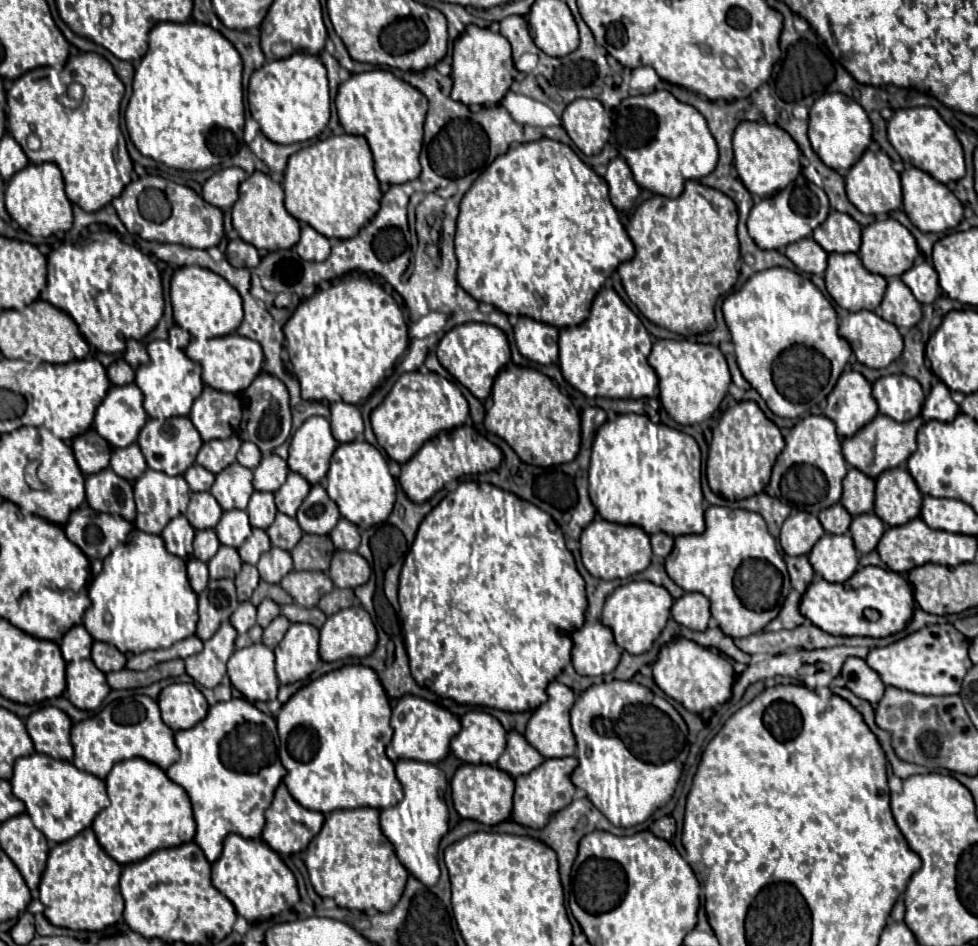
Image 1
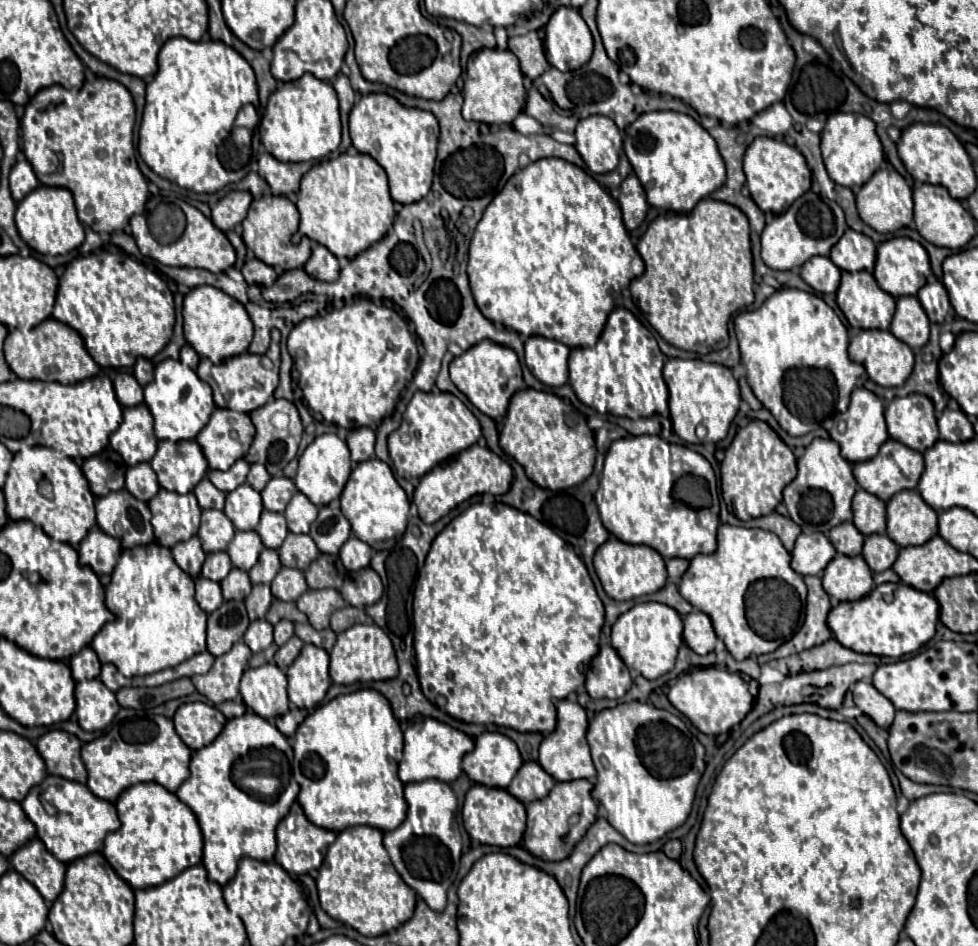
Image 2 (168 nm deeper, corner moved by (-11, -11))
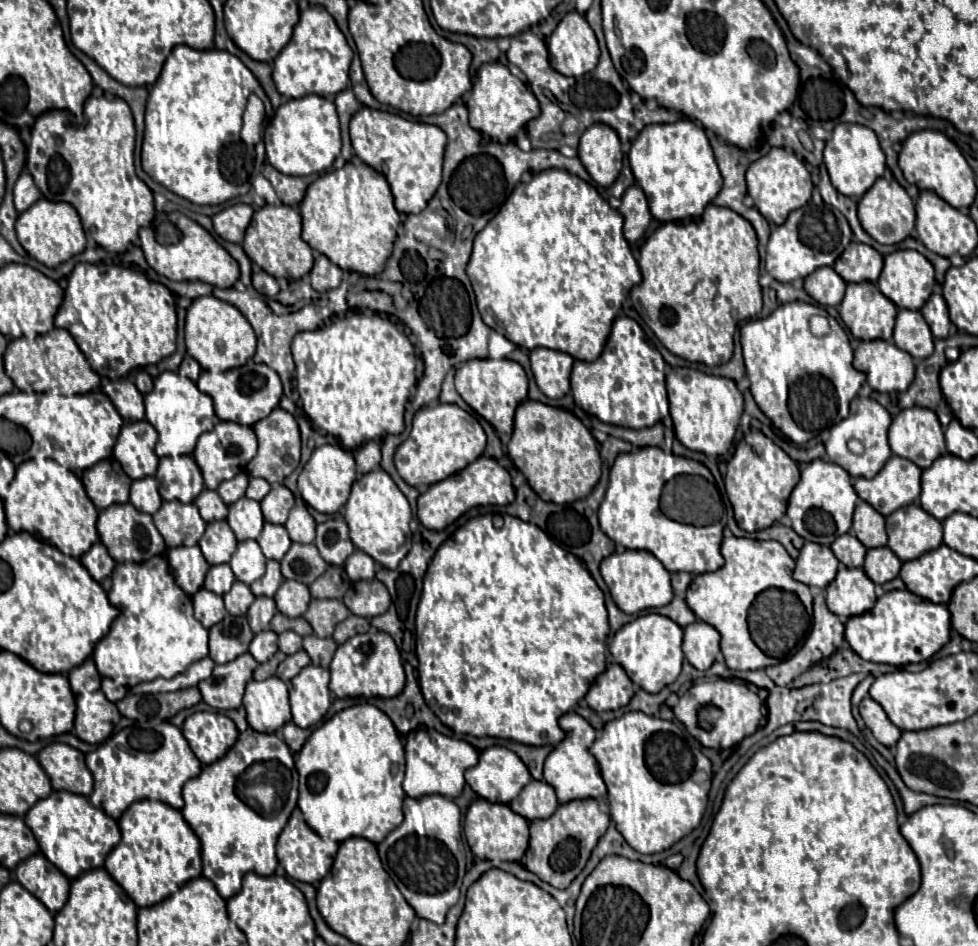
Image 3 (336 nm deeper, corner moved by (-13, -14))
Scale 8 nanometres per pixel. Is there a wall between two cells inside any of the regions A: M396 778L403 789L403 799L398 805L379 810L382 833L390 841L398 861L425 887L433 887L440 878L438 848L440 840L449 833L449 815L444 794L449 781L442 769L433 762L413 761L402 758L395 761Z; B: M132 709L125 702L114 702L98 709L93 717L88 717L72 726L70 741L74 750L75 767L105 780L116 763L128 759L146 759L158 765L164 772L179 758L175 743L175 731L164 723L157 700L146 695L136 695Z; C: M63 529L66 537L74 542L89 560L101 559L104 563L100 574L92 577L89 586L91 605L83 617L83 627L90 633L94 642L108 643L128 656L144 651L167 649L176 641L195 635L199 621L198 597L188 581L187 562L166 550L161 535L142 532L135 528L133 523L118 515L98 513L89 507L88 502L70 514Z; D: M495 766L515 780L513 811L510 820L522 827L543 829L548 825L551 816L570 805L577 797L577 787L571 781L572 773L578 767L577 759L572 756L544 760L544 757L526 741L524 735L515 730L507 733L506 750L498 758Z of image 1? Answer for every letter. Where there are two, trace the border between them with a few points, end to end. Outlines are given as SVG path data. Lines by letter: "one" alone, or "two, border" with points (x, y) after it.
A: one
B: one
C: two, border (133, 526), (125, 539), (102, 559)
D: two, border (545, 760), (529, 772), (521, 774), (515, 780)

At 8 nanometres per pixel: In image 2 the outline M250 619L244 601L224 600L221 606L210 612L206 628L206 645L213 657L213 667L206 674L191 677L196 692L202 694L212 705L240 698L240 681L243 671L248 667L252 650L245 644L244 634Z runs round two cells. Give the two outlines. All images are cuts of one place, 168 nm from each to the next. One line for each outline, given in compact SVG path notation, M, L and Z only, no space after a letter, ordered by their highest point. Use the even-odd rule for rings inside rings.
M224 600L221 606L210 612L206 628L206 645L213 657L221 656L244 639L250 619L244 601Z
M239 640L229 652L215 657L213 667L206 674L191 677L196 692L212 705L240 698L240 681L248 667L252 650Z

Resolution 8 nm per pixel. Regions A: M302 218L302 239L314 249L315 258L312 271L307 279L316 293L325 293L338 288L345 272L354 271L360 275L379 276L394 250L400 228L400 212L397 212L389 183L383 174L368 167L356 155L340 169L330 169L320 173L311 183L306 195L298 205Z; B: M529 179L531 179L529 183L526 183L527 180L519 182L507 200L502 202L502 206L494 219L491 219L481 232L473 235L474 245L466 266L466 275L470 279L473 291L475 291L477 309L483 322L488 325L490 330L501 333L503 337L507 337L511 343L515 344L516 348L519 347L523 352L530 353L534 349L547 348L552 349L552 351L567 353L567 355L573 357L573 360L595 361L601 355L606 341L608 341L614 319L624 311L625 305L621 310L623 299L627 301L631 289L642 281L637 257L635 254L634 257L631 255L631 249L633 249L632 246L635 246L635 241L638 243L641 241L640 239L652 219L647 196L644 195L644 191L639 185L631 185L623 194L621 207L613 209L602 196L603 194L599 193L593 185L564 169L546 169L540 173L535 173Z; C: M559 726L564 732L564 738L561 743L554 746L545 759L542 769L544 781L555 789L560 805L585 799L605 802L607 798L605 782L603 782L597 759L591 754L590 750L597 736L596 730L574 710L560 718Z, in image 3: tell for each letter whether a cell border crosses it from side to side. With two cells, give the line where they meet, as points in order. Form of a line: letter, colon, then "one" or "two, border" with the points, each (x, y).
A: two, border (317, 254), (324, 254), (345, 271)
B: two, border (618, 209), (623, 219), (622, 235), (631, 246)
C: one

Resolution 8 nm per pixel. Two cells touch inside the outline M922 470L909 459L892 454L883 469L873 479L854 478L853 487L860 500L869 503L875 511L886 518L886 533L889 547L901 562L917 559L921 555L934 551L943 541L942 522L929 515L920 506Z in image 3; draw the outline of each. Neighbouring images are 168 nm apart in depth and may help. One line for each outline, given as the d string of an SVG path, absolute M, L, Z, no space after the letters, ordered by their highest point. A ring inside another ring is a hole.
M892 454L892 457L887 460L887 463L876 477L873 477L873 479L854 478L853 487L860 500L869 503L875 511L887 518L897 509L918 502L921 493L921 474L921 468L917 467L915 463Z
M919 502L897 509L886 518L889 547L901 562L934 551L943 541L942 522L929 515Z

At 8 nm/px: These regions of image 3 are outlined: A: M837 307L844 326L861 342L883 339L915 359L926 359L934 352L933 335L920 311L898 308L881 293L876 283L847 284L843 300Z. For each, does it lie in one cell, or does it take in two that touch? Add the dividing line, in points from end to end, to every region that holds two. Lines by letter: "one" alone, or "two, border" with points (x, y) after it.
A: two, border (898, 308), (892, 330), (893, 342)

